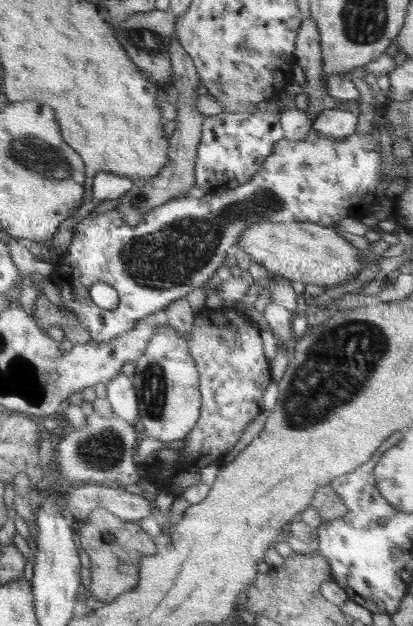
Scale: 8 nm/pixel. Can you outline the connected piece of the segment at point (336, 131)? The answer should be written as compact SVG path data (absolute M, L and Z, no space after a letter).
M327 109L312 121L312 129L334 143L356 133L357 115L343 109Z

